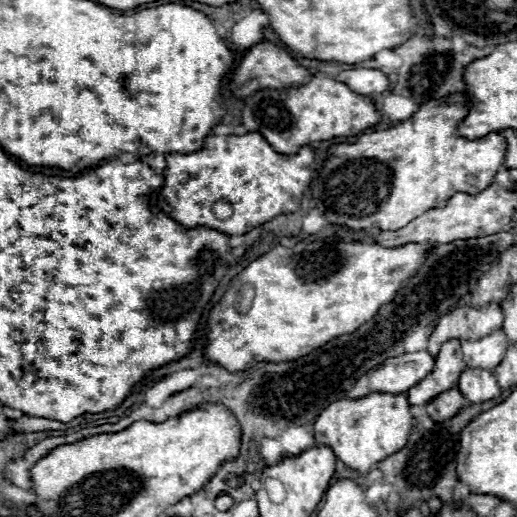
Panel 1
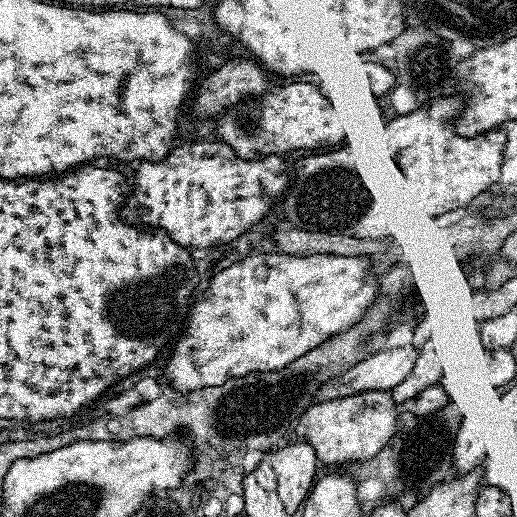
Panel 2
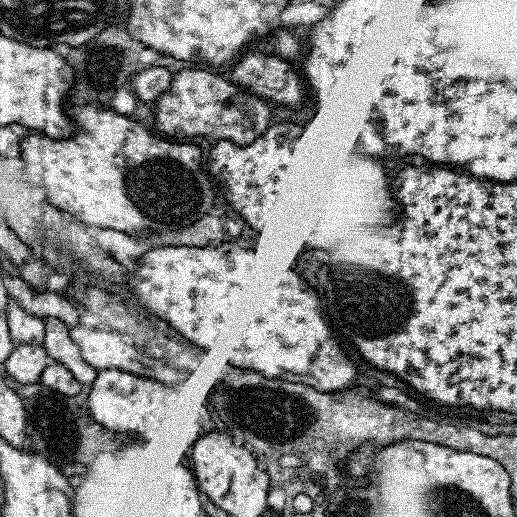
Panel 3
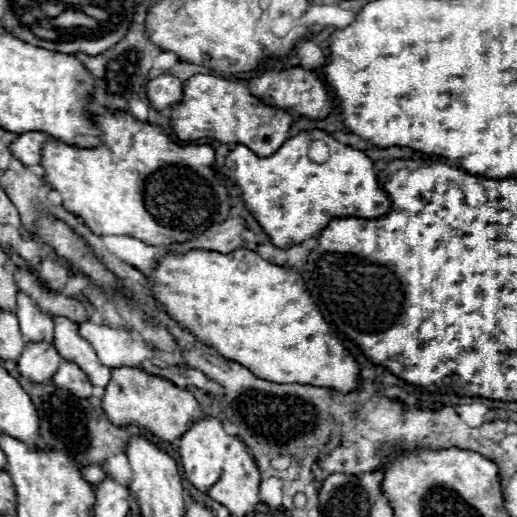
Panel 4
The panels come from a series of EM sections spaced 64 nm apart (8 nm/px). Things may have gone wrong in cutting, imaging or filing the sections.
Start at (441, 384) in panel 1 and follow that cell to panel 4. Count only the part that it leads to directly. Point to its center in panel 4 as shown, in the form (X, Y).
(67, 344)

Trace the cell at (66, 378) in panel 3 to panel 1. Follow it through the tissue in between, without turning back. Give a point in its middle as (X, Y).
(448, 405)

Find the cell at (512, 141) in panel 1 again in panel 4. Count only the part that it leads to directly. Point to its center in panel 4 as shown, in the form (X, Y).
(25, 148)

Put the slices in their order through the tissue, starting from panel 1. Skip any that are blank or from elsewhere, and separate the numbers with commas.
1, 2, 3, 4

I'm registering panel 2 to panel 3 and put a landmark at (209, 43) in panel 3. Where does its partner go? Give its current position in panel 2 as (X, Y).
(280, 56)

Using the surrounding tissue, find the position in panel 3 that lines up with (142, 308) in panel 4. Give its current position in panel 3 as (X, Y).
(135, 305)

